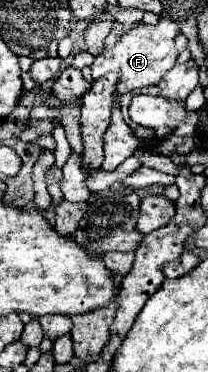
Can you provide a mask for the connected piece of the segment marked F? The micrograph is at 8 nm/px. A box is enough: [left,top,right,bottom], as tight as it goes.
[91,18,179,96]

